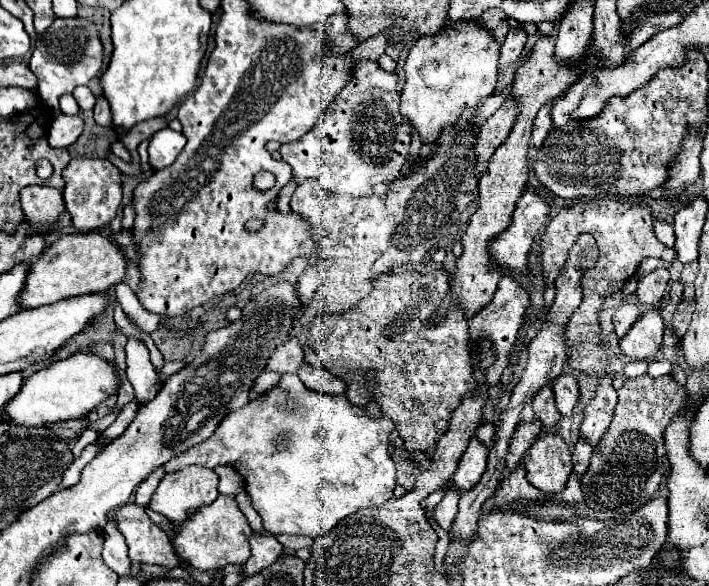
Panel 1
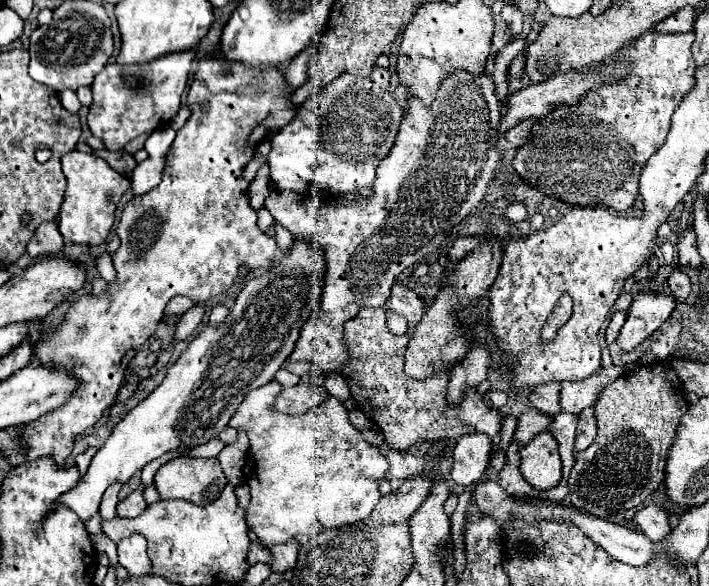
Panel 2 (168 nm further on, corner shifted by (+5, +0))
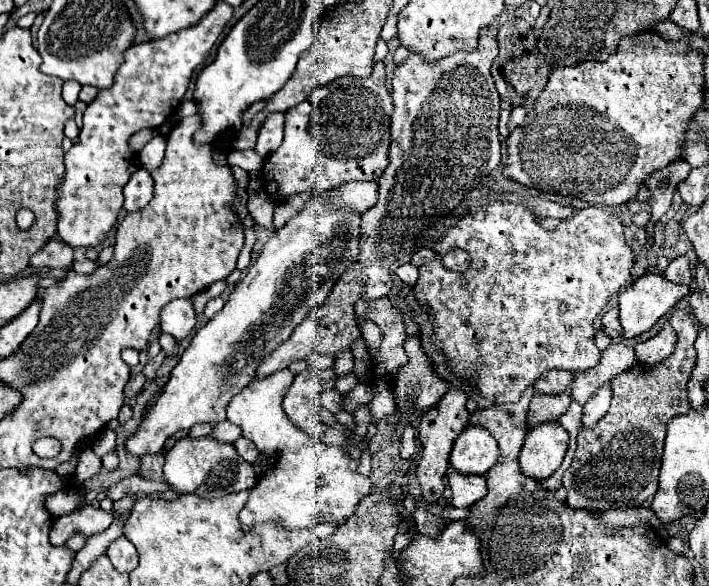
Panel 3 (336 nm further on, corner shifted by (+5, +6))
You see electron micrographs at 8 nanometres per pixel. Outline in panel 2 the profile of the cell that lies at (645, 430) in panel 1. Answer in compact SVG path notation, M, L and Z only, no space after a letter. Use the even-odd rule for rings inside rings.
M657 362L619 376L601 392L593 408L597 420L597 436L595 442L585 452L581 452L575 460L575 466L569 476L569 500L575 508L589 514L597 514L599 518L623 520L625 518L623 514L627 510L641 508L647 502L647 498L665 480L667 454L675 442L679 422L687 412L685 392L673 368L669 368L667 362Z

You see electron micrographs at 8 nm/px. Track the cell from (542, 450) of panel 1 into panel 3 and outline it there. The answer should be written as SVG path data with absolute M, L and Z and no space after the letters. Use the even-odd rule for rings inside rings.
M557 422L531 426L519 454L521 472L537 480L549 478L561 466L567 452L567 442L569 434Z

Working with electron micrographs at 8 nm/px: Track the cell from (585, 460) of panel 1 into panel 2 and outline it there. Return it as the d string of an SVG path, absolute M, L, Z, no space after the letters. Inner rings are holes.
M585 408L579 414L579 424L577 424L577 438L575 438L575 452L583 452L587 450L593 440L595 440L595 432L597 432L597 424L595 424L595 416L591 408Z

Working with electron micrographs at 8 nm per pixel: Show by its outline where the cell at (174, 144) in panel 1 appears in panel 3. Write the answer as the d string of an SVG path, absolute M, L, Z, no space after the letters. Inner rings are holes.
M139 168L123 188L123 210L137 212L153 198L153 178L145 168Z

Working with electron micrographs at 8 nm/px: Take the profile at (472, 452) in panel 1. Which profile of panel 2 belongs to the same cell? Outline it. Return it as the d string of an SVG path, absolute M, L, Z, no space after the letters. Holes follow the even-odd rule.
M465 434L453 450L451 478L459 486L479 482L487 470L491 456L491 440L485 434Z

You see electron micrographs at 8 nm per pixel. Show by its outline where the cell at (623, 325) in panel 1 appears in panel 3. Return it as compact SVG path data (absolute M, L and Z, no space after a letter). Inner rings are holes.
M613 308L609 312L603 314L601 318L601 330L609 336L609 338L617 338L623 334L623 328L621 328L621 322L619 322L619 310Z

